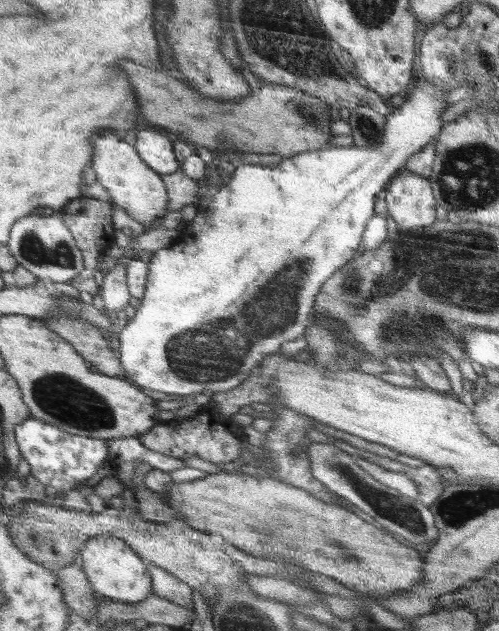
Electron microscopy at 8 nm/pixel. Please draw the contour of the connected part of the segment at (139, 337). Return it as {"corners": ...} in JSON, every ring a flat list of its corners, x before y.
{"corners":[[455,78,455,84,440,87,428,83,426,79,418,80,416,87,406,95,403,104,387,115,384,137,378,144,367,147,356,145,348,147,326,146,322,149,306,151,287,159,284,158,276,166,246,164,233,168,234,176,230,178,228,184,219,185,208,197,208,200,197,203,197,205,206,206,206,210,197,213,191,221,181,228,174,247,164,248,152,255,149,263,148,284,145,286,145,297,140,302,140,309,134,318,123,320,116,333,120,343,118,358,121,359,123,370,132,378,132,382,144,389,161,393,172,392,172,395,179,396,194,395,194,392,197,396,202,390,206,390,208,395,228,393,231,389,241,385,245,378,249,377,249,373,260,365,261,361,265,360,266,356,278,353,285,342,302,337,310,326,316,296,320,293,326,280,358,255,358,248,361,245,367,222,375,213,375,200,378,192,384,190,390,180,398,174,398,170,406,168,406,162,414,154,420,152,430,142,436,141,438,134,442,133,442,112,450,106,450,103,444,99,444,94,458,87,461,83,461,78]]}

